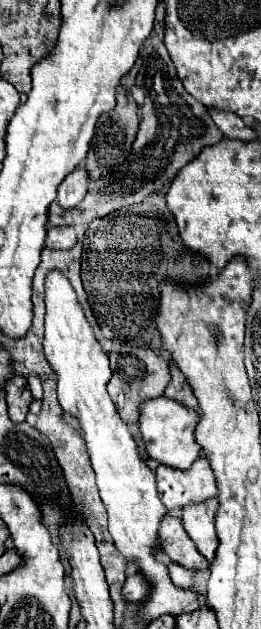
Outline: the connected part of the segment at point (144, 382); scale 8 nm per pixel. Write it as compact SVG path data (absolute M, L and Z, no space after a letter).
M124 347L122 351L110 353L110 365L112 365L112 379L108 381L108 393L120 411L122 419L128 425L138 423L138 405L146 399L162 397L164 389L170 381L170 369L168 363L152 349L148 347Z

